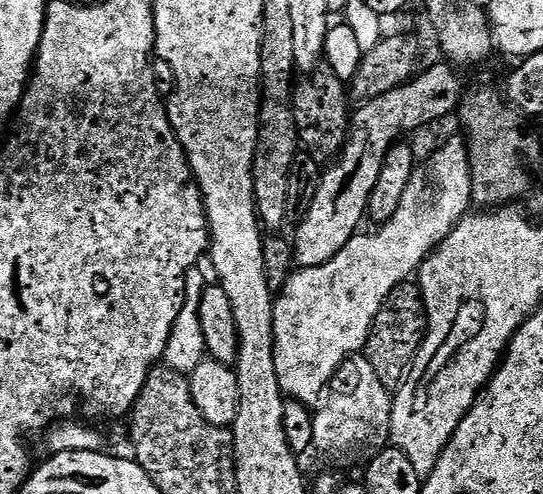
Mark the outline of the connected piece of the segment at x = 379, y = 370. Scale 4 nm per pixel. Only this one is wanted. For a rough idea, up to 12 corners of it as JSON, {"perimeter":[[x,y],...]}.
{"perimeter":[[417,282],[384,301],[366,338],[387,389],[405,380],[426,340]]}

